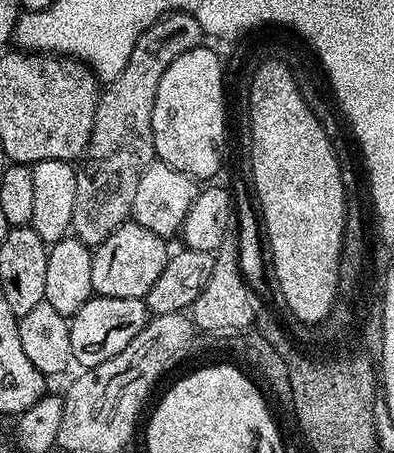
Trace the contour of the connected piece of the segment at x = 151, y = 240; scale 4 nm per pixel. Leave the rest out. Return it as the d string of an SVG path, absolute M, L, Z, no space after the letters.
M128 220L109 236L99 246L94 247L93 260L93 291L101 297L135 297L146 299L149 288L153 288L157 276L165 268L169 257L168 239L157 236L157 232L149 232L134 220Z

